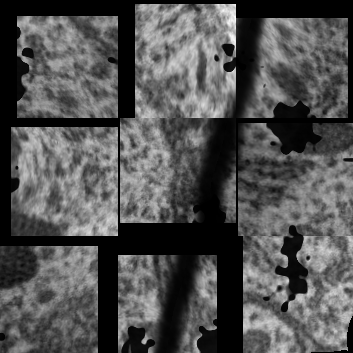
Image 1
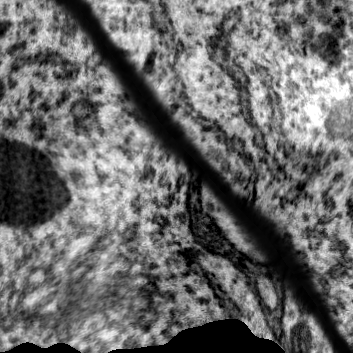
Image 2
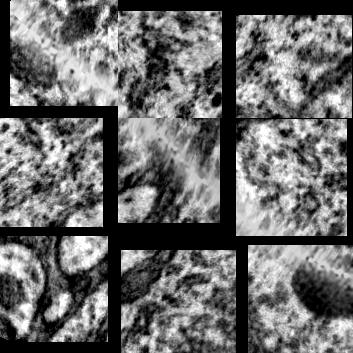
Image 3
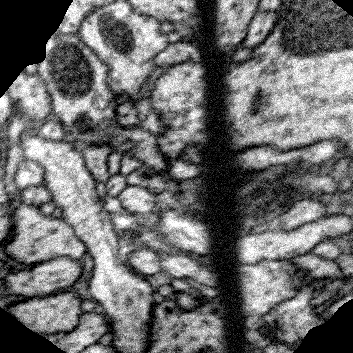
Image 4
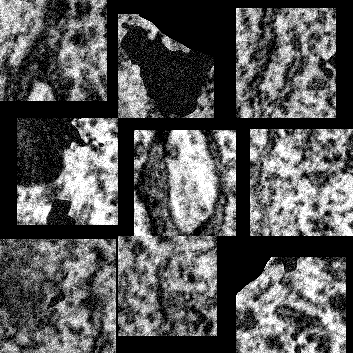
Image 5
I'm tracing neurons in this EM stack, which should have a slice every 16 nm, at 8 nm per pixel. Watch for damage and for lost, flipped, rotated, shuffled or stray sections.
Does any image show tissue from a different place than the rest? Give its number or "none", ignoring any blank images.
4

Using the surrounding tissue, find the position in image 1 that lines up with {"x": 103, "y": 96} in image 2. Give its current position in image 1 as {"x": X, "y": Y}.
{"x": 110, "y": 162}

